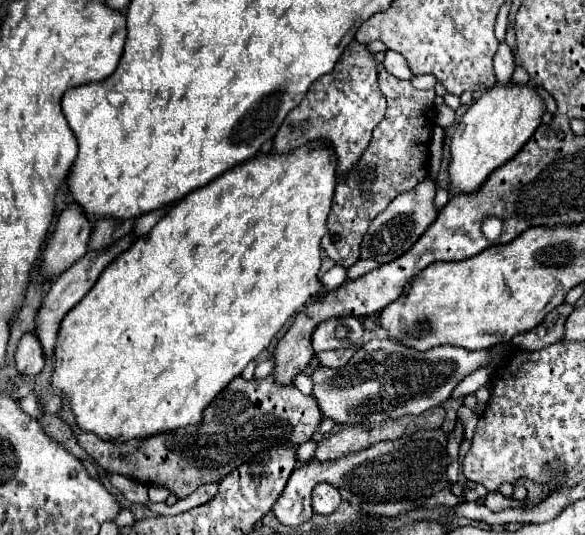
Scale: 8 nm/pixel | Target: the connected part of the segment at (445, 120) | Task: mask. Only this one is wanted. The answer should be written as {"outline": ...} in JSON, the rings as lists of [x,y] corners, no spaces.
{"outline":[[[441,106],[435,114],[435,124],[441,126],[441,128],[447,128],[455,122],[455,112],[449,108],[449,106]]]}

